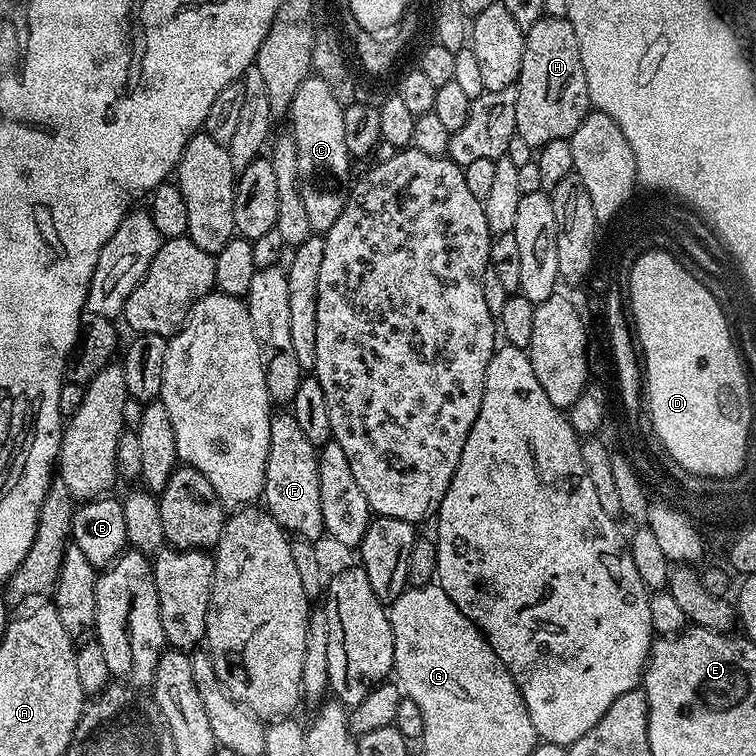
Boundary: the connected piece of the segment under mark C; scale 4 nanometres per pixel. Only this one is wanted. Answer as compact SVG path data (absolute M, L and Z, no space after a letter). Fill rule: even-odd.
M310 74L298 86L290 109L292 128L290 134L298 146L298 194L306 205L306 215L310 218L313 233L323 234L338 222L338 214L348 201L350 185L354 180L351 172L354 157L346 150L346 137L342 127L345 105L334 98L330 86L321 76Z

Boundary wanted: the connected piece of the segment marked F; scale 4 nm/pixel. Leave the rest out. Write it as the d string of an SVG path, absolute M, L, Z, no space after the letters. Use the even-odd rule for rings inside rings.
M291 411L281 412L284 413L273 415L270 422L270 450L266 458L262 504L285 532L316 542L319 536L325 535L322 494L318 494L318 448L310 442L310 438L306 438L306 434L302 434Z

